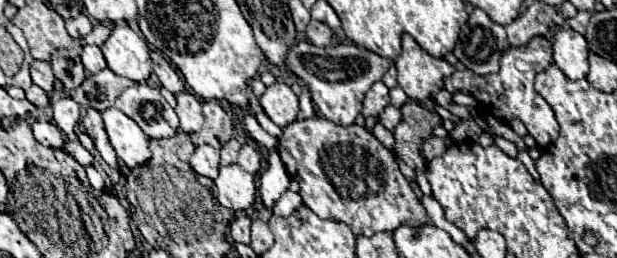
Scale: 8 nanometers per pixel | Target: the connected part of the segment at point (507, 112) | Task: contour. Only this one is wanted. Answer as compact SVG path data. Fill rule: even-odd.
M536 36L524 46L508 48L500 58L498 72L486 74L486 76L474 74L472 70L454 72L452 76L444 78L444 88L452 94L462 92L472 96L478 102L476 108L480 112L488 112L496 116L500 122L510 122L512 118L520 118L528 128L528 134L538 142L538 146L546 148L556 140L560 126L548 102L534 90L534 76L544 68L548 68L550 64L552 64L552 42L548 42L544 36Z

